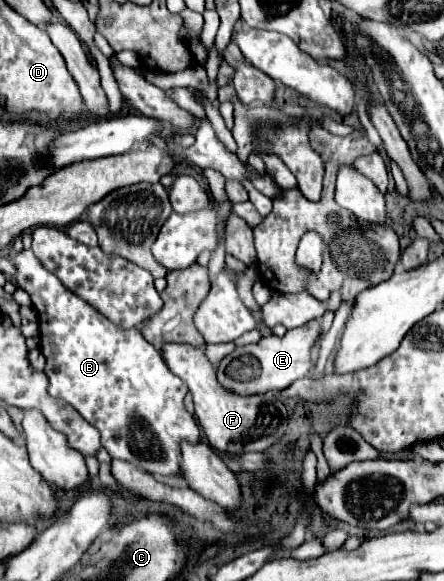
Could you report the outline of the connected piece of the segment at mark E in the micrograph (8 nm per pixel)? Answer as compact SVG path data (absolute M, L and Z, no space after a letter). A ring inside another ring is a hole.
M317 319L309 321L303 327L287 331L283 337L263 337L257 345L245 345L237 347L233 353L229 353L221 363L217 371L217 379L221 385L227 385L229 389L241 393L241 395L253 395L253 393L267 393L267 391L283 391L293 381L303 379L313 369L313 357L311 349L321 337L321 323ZM255 359L259 369L255 371Z

